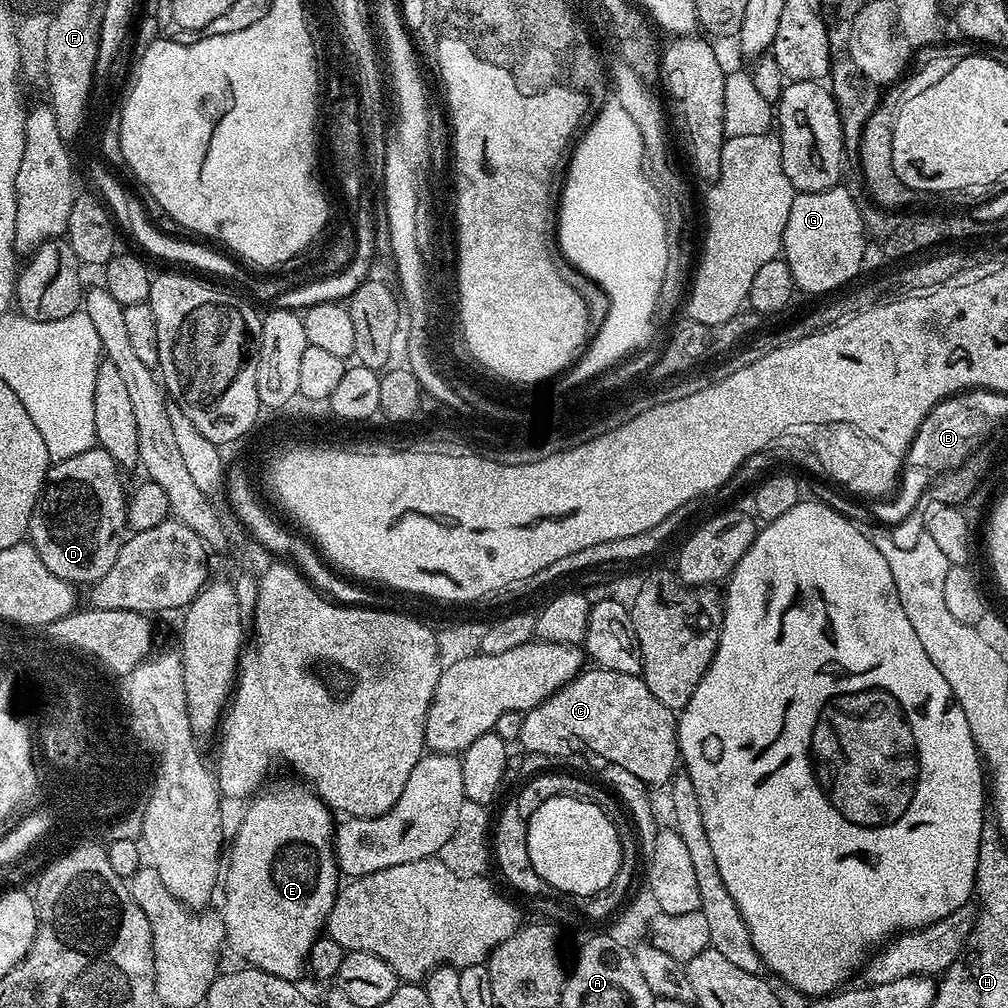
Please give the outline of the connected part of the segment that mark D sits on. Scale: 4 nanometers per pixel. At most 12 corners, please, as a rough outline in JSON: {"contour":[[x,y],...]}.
{"contour":[[99,446],[49,467],[28,536],[58,578],[114,566],[128,523]]}

